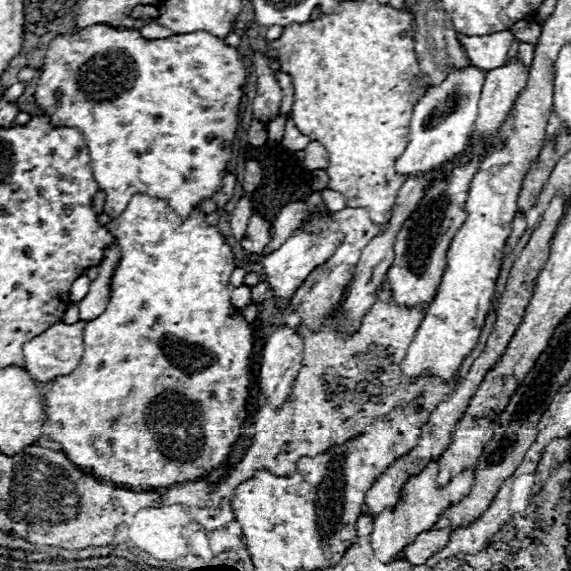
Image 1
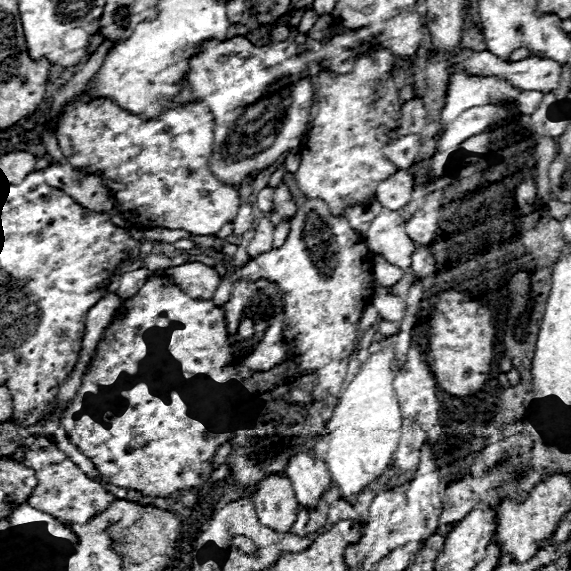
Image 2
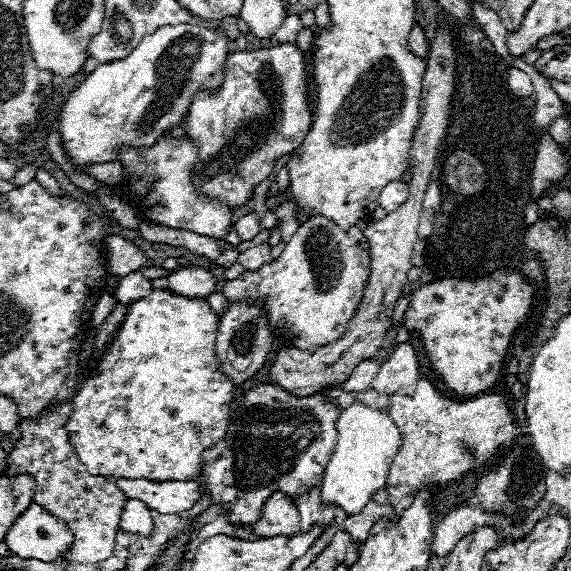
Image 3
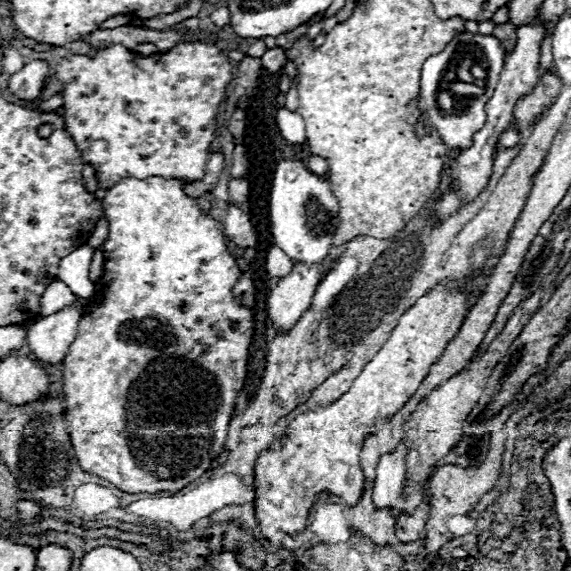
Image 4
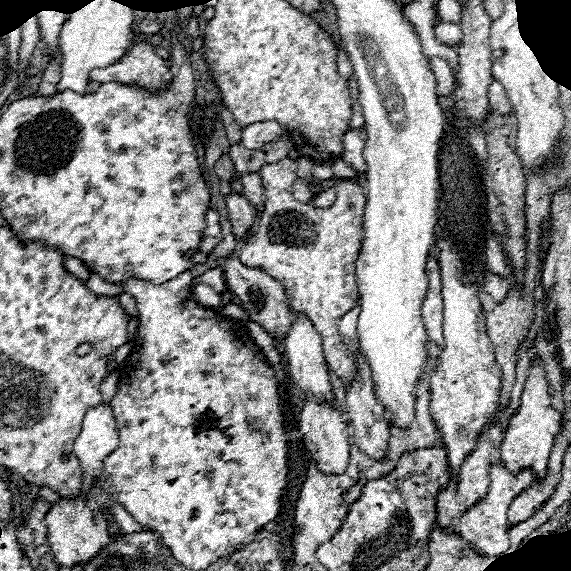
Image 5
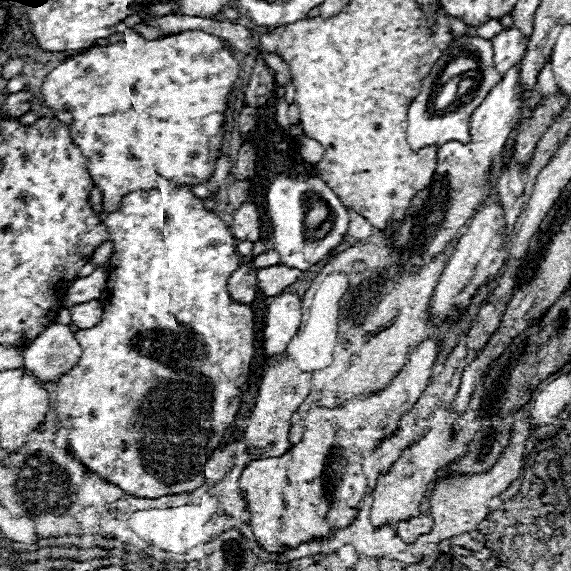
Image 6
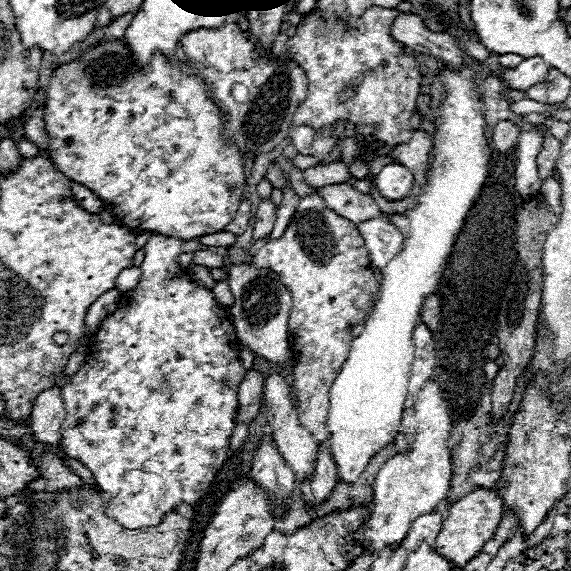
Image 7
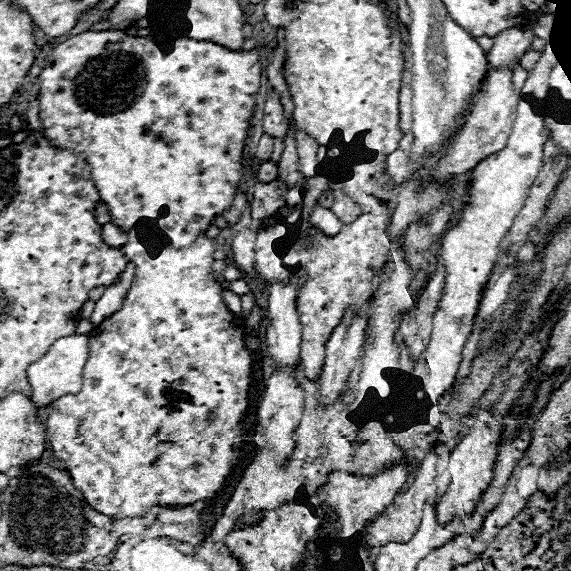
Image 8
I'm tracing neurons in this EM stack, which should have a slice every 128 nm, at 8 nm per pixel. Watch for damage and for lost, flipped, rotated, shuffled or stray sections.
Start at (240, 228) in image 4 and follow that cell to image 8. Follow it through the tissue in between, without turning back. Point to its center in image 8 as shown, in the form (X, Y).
(340, 275)

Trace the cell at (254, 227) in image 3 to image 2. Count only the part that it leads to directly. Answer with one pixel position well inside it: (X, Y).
(243, 222)

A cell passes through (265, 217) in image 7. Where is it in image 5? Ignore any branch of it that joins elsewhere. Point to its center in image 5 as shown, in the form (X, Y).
(241, 211)

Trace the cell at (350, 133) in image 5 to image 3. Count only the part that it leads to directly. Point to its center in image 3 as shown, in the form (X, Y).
(395, 194)

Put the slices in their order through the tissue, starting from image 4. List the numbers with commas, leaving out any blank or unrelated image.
4, 6, 1, 8, 5, 7, 2, 3

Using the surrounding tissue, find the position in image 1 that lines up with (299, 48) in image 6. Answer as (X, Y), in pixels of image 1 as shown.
(300, 56)

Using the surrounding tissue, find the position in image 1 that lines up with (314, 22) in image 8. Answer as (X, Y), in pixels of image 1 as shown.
(317, 31)

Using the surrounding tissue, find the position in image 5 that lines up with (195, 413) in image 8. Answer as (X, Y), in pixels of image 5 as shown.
(237, 428)

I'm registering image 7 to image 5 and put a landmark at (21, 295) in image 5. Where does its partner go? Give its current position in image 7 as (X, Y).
(33, 207)

